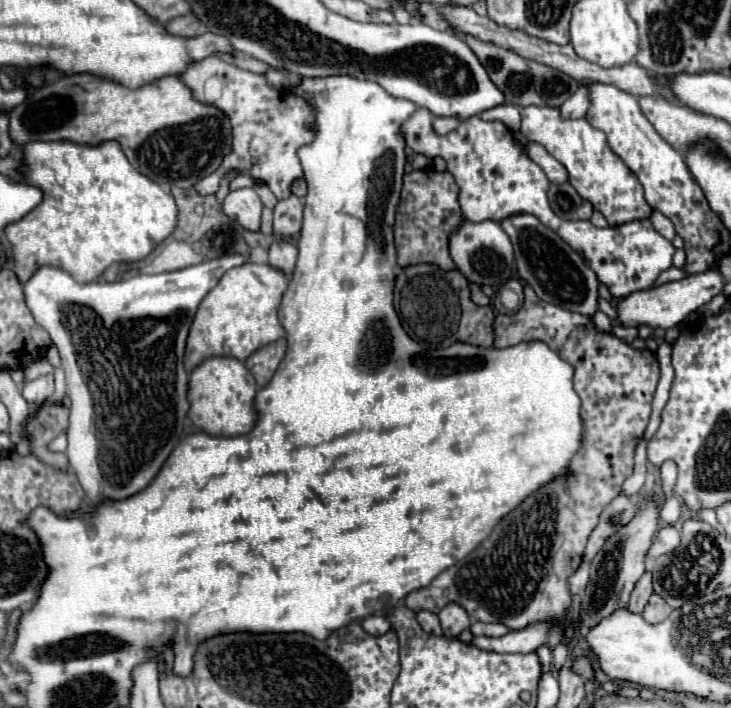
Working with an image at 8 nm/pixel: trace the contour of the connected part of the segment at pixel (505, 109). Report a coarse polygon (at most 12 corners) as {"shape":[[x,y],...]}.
{"shape":[[509,104],[479,114],[483,120],[501,120],[513,132],[521,126],[521,114]]}

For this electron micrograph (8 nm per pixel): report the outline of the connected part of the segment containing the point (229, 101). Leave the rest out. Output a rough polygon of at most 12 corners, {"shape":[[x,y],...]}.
{"shape":[[217,56],[181,80],[233,122],[227,170],[279,200],[303,176],[297,150],[315,140],[315,108],[265,74]]}

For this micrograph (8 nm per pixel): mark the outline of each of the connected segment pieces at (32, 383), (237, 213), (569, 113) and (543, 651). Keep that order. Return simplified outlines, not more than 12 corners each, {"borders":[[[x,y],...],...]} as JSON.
{"borders":[[[53,374],[25,382],[23,398],[45,402],[53,394]],[[253,188],[225,196],[223,212],[247,230],[259,230],[263,204]],[[579,86],[559,108],[561,118],[583,118],[589,108],[585,88]],[[549,646],[537,650],[543,672],[553,666],[553,654]]]}

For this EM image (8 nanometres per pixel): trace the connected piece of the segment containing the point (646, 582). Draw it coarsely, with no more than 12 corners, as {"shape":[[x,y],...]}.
{"shape":[[651,572],[635,584],[627,608],[643,612],[653,594]]}

